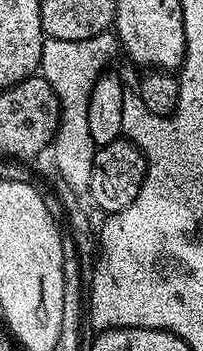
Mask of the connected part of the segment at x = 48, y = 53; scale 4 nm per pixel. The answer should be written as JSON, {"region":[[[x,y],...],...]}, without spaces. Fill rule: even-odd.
{"region":[[[111,33],[94,35],[85,41],[44,38],[41,74],[44,79],[49,81],[49,85],[59,98],[61,114],[59,128],[55,130],[59,143],[67,143],[67,139],[83,139],[83,135],[79,135],[79,127],[83,127],[83,99],[89,99],[93,85],[106,68],[103,66],[110,61],[114,51],[117,51],[117,39]]]}

